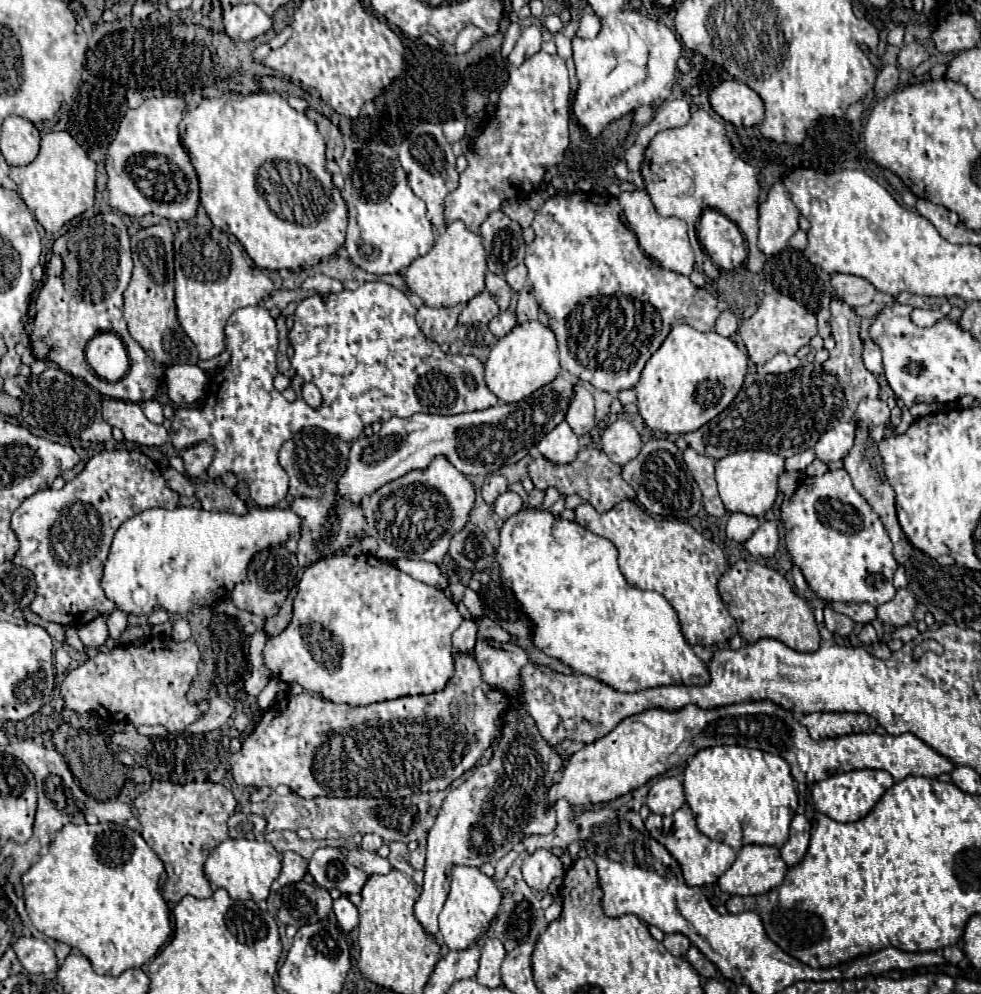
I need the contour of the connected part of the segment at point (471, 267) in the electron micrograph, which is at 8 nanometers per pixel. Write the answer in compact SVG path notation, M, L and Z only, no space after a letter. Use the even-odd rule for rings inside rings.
M451 222L447 230L433 244L431 252L413 260L405 270L403 278L411 294L419 296L427 306L457 306L465 304L483 292L483 278L487 274L485 266L485 248L479 234L469 232L463 222Z

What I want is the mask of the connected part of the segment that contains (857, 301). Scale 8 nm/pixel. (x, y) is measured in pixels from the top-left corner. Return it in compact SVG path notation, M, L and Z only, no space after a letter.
M833 274L831 286L835 290L835 296L841 298L851 308L869 304L873 300L873 294L877 292L875 286L871 282L867 282L865 278L849 276L849 274Z

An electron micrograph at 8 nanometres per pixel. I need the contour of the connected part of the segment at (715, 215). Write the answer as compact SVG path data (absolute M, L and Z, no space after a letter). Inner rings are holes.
M709 208L703 210L697 224L699 240L714 264L722 270L733 271L743 266L747 250L743 234L729 218Z

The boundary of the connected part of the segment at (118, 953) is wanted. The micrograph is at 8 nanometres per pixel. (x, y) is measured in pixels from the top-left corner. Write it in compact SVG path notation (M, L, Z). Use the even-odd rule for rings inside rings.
M65 824L55 840L51 842L51 848L45 856L39 858L37 864L33 864L25 874L23 874L23 888L25 888L25 906L27 906L27 912L29 912L29 918L33 922L33 926L43 932L45 936L53 938L53 940L59 940L59 942L65 942L69 944L71 948L79 950L83 956L87 956L93 964L93 970L97 974L109 974L109 976L121 976L125 970L129 968L141 968L143 964L147 964L149 960L155 958L155 954L159 952L159 948L167 942L169 934L171 934L171 912L169 912L169 906L161 894L161 888L159 888L159 878L161 874L165 872L163 868L163 862L159 860L159 856L145 844L145 840L141 838L141 834L137 834L135 830L131 830L129 826L125 824Z

